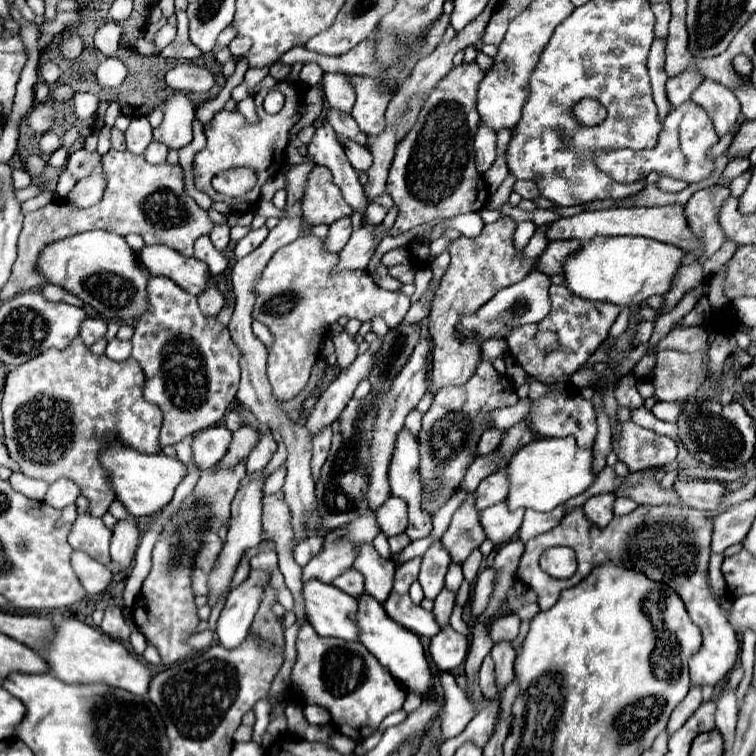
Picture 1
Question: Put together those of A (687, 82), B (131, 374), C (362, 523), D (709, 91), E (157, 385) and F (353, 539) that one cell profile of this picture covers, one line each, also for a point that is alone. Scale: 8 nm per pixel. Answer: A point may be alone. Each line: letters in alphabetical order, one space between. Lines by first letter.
A
B
C F
D
E

